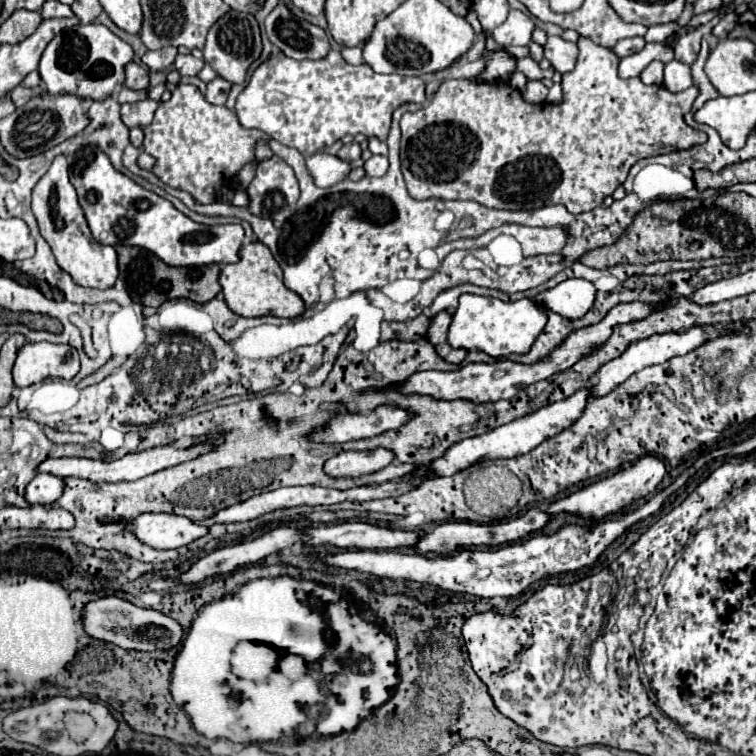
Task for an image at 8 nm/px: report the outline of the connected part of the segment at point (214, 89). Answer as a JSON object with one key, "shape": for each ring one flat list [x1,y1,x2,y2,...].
{"shape":[[215,77,211,83,207,83,207,91,205,91,205,99,213,105,225,105,227,101,227,93,231,89,231,83,225,81,223,77]]}

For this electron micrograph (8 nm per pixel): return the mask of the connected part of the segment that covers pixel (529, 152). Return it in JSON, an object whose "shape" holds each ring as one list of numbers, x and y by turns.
{"shape":[[581,37,577,42,578,46,578,59,575,68,568,73,562,75,562,89,563,99,561,103,527,103,519,89,513,89,509,83,505,85,485,85,483,81,477,81,477,83,471,83,467,79,449,79,445,81,435,97,425,105,421,107,419,111,415,113,405,113,401,117,401,171,405,175,405,183,407,183,407,191,411,197,415,199,473,199,485,207,491,207,491,209,511,209,511,211,517,211,517,209,537,209,537,207,545,207,545,205,565,205,571,213,583,213,583,211,591,211,595,207,599,207,603,203,605,197,613,195,613,191,623,185,629,169,635,165,635,161,643,159,643,157,653,157,653,155,663,155,663,153,673,153,673,151,681,151,681,149,691,149,695,145,701,145,707,135,689,127,685,123,685,113,691,111,691,105,697,97,697,87,691,85,689,89,685,91,679,91,679,93,671,93,667,91,663,85,645,85,639,77,635,79,621,79,617,75,617,67,619,67,619,57,609,51,607,47,601,47,601,45,595,45,593,41,589,41,587,37]]}

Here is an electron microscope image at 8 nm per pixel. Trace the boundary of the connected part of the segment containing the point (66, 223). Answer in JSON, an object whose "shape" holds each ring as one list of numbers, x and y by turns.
{"shape":[[57,155,49,171,39,179,33,189,33,213,37,217,43,239,51,245,51,251,63,271,67,271,77,285,109,289,117,281,117,253,111,245,101,245,93,241,89,233,83,209,77,201,75,187,69,181,69,163,65,155]]}

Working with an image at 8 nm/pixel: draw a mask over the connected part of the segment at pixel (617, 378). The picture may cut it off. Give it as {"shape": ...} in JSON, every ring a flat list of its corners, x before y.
{"shape":[[729,321,729,323,715,323,715,325,695,325,695,327,689,327,687,331,681,331,681,333,675,333,675,331,669,331,669,333,655,333,647,339,641,339,641,341,635,341,633,345,629,345,625,349,625,353,621,353,621,357,615,357,613,361,601,365,601,369,595,373,595,383,589,387,589,397,603,397,607,393,611,393,615,387,619,387,627,377,631,377,635,371,643,369,643,367,649,367,649,365,657,365,657,363,665,363,669,361,671,357,675,355,685,355,701,345,705,345,707,341,711,339,717,339,717,337,723,337,723,335,731,335,731,333,741,333,743,329,747,327,747,321]]}

